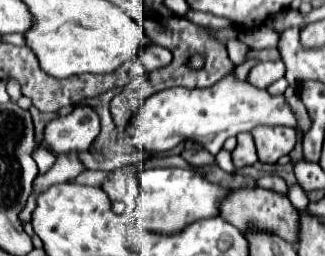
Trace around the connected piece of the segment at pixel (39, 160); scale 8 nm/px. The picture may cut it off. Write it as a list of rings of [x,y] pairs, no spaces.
[[[37,147],[37,149],[35,149],[33,159],[35,159],[35,163],[39,165],[39,175],[41,175],[41,173],[45,173],[45,171],[49,171],[49,169],[53,167],[53,163],[55,163],[55,155],[53,155],[53,153],[49,153],[47,149],[41,149],[41,147]]]

